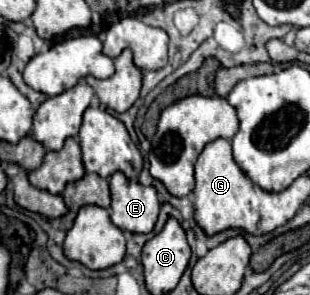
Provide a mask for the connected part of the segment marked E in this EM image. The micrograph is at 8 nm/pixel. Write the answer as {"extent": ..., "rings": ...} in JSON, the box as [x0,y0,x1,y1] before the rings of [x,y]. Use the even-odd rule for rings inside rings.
{"extent":[109,172,161,234],"rings":[[[117,172],[109,178],[111,184],[111,222],[133,234],[149,234],[157,222],[161,202],[153,186],[131,182]]]}

